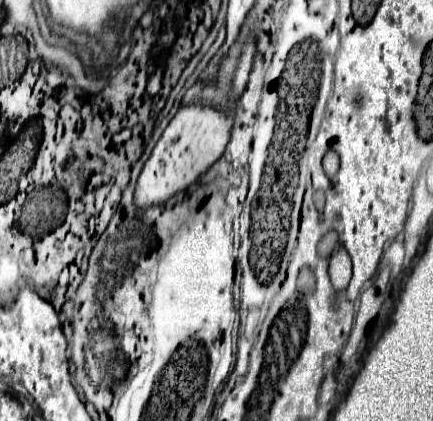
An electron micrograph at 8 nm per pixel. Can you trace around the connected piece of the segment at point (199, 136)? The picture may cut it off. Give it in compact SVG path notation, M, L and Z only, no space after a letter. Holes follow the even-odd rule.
M183 106L175 114L175 118L169 122L169 126L163 132L163 168L161 168L161 184L137 184L133 192L133 202L137 210L147 210L153 206L163 204L173 194L185 190L189 184L193 184L207 168L211 166L211 160L219 160L223 154L229 132L231 132L231 116L213 110L213 108L201 108L201 106ZM213 152L213 158L211 158ZM207 160L207 162L205 162ZM207 166L207 168L203 168Z

